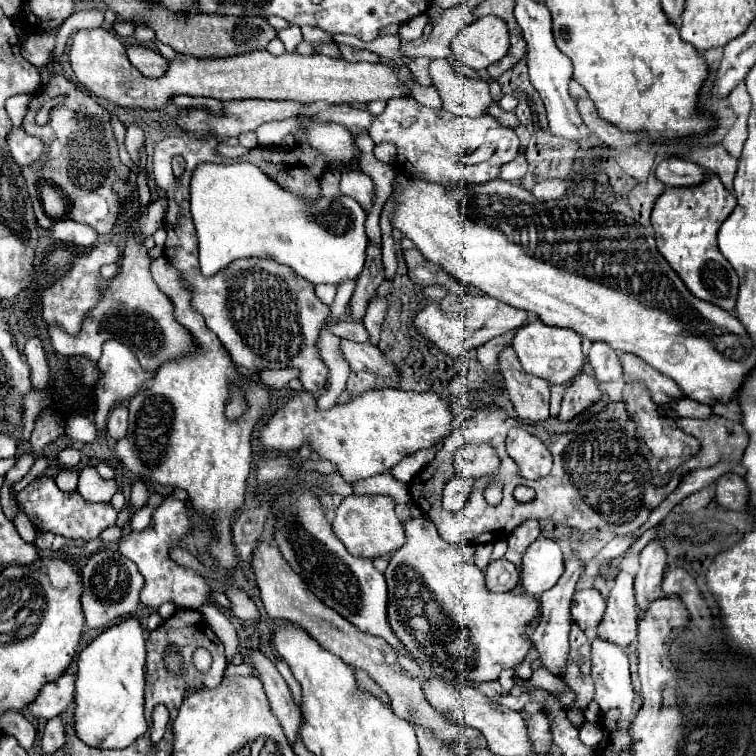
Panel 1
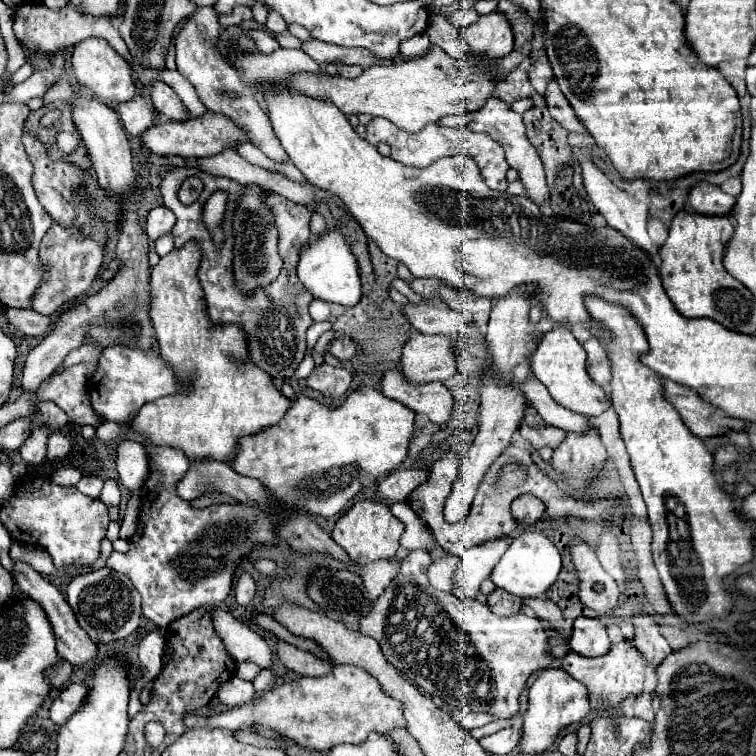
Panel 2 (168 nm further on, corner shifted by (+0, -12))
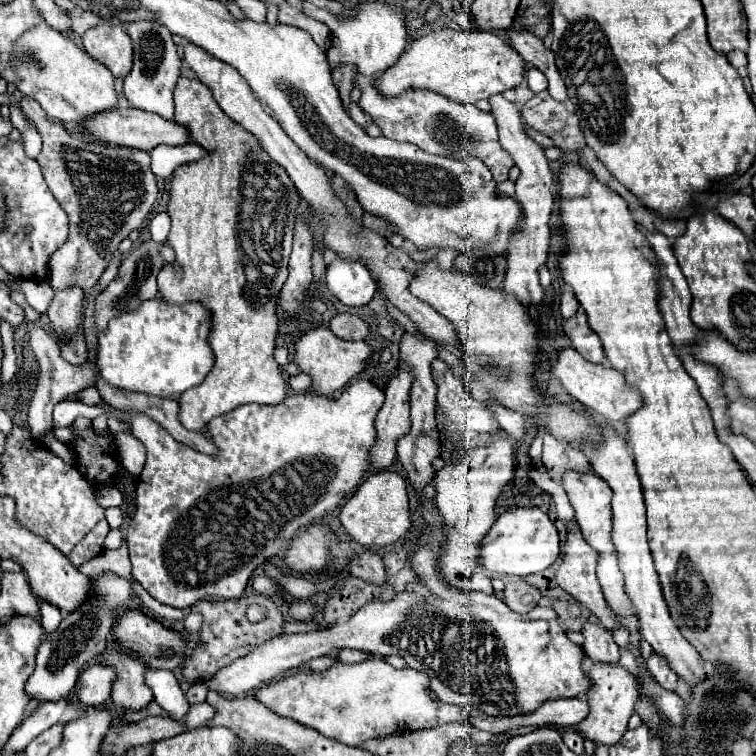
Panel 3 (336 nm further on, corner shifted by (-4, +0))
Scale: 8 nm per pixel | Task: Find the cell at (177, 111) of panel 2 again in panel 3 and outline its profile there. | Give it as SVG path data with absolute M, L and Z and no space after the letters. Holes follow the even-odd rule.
M180 76L174 88L174 104L174 120L192 132L194 142L212 150L206 160L184 164L172 176L168 202L172 230L168 234L168 246L176 252L176 258L174 262L164 264L158 272L158 294L166 304L182 306L188 302L198 302L210 312L208 344L214 352L214 368L200 386L186 390L186 394L178 398L178 418L182 420L182 426L202 432L214 416L222 416L246 402L276 406L286 400L288 384L272 352L276 348L278 334L276 300L288 278L288 256L300 196L286 172L278 168L278 164L274 164L266 152L262 152L258 140L254 140L250 132L220 110L212 98L212 92L200 80Z

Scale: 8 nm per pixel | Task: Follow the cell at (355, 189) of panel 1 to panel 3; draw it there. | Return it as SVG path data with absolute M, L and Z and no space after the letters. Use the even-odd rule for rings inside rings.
M188 142L184 146L156 146L150 156L152 156L152 172L158 178L168 178L180 164L190 164L194 160L206 158L208 150L196 142Z

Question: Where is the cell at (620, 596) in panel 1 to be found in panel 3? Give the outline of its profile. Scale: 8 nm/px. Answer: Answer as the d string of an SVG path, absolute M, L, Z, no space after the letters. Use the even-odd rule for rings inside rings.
M594 662L588 672L586 672L588 680L590 680L590 690L586 692L588 696L588 704L590 704L590 714L586 720L580 722L578 732L584 738L590 738L592 742L602 742L602 744L616 744L626 728L628 728L628 718L634 714L634 704L638 702L640 696L640 684L634 678L632 672L628 672L624 666L610 664L610 662Z

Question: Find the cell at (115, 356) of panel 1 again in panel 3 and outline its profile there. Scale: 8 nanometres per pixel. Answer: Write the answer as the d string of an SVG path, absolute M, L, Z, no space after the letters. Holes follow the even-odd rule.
M148 300L138 310L110 320L108 330L98 338L98 368L102 380L126 392L142 392L160 398L178 398L188 388L204 382L214 364L208 346L210 316L200 304L168 306L162 300Z

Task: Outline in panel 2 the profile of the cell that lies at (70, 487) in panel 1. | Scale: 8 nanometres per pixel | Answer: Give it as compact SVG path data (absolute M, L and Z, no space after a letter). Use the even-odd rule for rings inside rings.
M64 466L62 470L54 470L54 474L52 474L52 480L56 484L62 484L62 486L76 486L80 478L82 478L80 470L78 468L70 468L70 466Z

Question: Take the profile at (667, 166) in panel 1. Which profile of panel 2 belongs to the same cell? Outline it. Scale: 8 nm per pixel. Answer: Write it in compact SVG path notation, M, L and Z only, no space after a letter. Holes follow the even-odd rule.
M700 182L698 186L692 188L688 202L694 206L694 210L698 214L704 216L712 216L712 214L722 214L722 216L730 216L736 198L724 194L718 186L712 186L708 182Z

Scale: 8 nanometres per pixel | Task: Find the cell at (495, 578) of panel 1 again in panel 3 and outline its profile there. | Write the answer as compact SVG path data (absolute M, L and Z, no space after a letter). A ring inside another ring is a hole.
M520 578L510 580L506 584L506 588L504 588L502 594L504 594L504 602L508 604L508 608L514 610L514 612L518 612L518 614L530 612L530 608L534 608L538 604L538 600L542 598L540 592L534 586L526 584Z

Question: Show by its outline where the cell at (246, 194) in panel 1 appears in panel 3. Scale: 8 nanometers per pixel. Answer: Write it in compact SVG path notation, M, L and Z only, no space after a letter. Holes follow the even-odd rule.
M338 254L326 268L326 286L346 306L364 306L376 292L370 272L360 262Z

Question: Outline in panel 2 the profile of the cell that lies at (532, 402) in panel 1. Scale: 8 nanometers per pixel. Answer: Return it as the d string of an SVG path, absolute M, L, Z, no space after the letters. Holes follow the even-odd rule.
M526 406L524 422L518 432L522 438L530 440L530 444L536 450L544 448L544 446L550 446L552 450L556 450L562 444L562 438L566 438L566 432L562 432L560 428L554 428L554 426L546 426L546 422L542 418L538 418L538 412L534 412L530 406Z

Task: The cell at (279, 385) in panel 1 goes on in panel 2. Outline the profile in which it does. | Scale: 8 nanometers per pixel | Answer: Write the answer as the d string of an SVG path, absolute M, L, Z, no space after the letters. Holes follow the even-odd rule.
M318 366L312 370L312 374L306 378L308 386L332 396L332 398L340 398L342 394L348 392L350 384L352 384L352 374L346 368L332 368L332 366Z

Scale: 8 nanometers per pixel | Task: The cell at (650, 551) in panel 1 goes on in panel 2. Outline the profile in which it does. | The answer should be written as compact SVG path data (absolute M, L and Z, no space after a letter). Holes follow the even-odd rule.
M636 614L632 618L634 628L636 628L636 638L634 638L634 646L642 652L644 660L648 666L656 668L658 664L662 664L662 660L672 654L672 648L668 646L666 638L660 634L656 622L652 616L648 614Z

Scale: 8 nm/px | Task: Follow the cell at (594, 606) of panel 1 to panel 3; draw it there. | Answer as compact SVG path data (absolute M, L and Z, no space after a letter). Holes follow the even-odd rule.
M586 622L582 626L582 636L584 636L584 652L590 660L598 662L618 662L620 660L620 648L614 642L610 630L596 622Z

